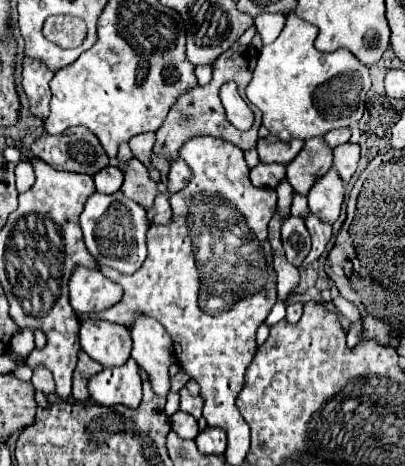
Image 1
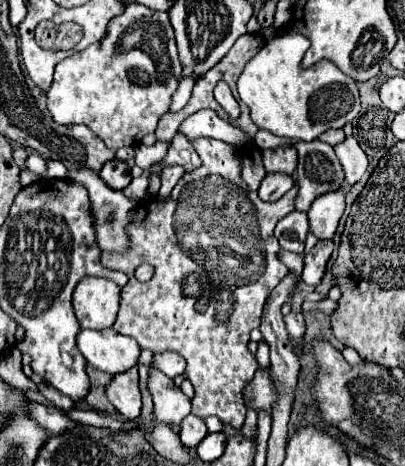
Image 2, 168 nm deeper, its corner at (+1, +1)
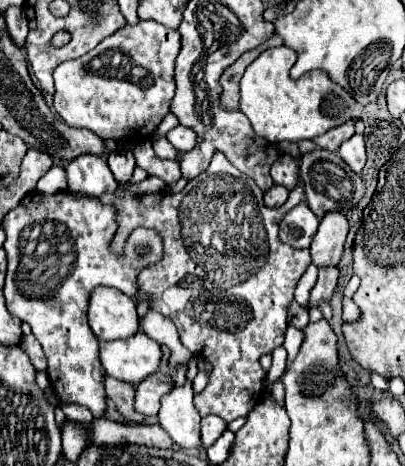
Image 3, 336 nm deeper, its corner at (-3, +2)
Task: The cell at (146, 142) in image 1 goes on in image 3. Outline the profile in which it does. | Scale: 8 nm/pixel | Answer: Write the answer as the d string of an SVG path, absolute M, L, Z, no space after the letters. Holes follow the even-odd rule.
M161 138L161 140L155 140L153 142L153 150L155 150L155 156L163 158L163 160L179 160L181 158L181 152L177 148L173 148L167 138Z

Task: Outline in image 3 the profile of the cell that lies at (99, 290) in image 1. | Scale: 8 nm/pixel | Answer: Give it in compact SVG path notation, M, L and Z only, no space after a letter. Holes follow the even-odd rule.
M95 288L89 300L89 326L105 342L135 336L139 332L135 300L115 288Z

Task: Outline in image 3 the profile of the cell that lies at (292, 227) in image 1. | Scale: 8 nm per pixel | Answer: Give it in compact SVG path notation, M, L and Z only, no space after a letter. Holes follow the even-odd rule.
M305 202L289 210L279 224L279 240L293 248L309 248L319 226L319 218Z

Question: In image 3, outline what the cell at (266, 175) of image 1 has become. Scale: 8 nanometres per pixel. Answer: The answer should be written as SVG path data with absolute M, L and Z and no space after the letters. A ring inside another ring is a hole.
M275 186L273 190L267 190L267 192L265 192L265 206L269 206L269 208L277 208L277 206L285 204L287 196L289 196L289 190L287 190L287 188Z

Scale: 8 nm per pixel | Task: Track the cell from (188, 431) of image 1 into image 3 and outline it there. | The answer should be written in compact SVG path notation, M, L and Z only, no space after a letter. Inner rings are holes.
M205 416L201 420L201 442L205 448L213 446L217 442L217 438L225 432L227 422L221 420L219 416Z

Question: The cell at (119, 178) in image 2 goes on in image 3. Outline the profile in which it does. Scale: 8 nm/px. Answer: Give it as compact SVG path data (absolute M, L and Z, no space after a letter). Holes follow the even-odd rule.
M115 150L107 156L107 162L109 162L109 168L113 172L113 176L117 178L119 184L125 184L129 182L129 178L133 176L133 170L135 170L135 160L133 160L133 152L129 150Z

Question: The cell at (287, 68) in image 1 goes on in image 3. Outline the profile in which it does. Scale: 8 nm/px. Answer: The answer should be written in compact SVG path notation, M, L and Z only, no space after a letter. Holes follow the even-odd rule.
M287 48L265 50L241 78L239 110L249 118L257 136L269 142L299 142L313 140L325 134L329 128L343 124L355 112L355 100L339 84L329 80L327 72L313 70L299 80L289 78L289 70L297 62L297 54Z

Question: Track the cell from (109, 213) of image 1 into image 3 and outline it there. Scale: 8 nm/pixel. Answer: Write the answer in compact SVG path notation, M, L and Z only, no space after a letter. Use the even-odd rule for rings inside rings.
M93 154L77 156L67 164L67 182L69 190L85 190L87 194L103 194L119 188L105 158Z

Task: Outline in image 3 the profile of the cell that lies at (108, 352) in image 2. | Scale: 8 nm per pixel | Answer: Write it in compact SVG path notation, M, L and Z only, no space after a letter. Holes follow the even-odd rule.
M139 332L137 336L113 342L101 342L101 362L109 376L133 386L159 370L161 346Z

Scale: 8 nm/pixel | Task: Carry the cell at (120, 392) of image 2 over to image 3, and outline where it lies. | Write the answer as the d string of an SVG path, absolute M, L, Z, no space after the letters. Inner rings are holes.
M157 372L153 376L149 376L149 380L143 380L137 386L137 394L135 394L135 408L137 412L145 414L145 416L157 416L159 408L161 408L161 398L175 386L173 378L169 374Z

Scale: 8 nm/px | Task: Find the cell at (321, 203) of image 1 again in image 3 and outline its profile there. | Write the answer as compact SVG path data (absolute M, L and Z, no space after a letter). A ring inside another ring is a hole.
M329 212L329 216L321 218L317 236L311 244L311 258L317 268L339 266L345 240L349 234L347 218L341 212Z

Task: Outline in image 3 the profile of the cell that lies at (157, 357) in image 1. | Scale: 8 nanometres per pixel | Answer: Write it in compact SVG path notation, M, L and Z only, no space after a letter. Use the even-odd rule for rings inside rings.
M193 384L173 388L163 400L159 410L159 424L171 436L173 444L181 450L201 448L199 434L201 416L193 406Z

